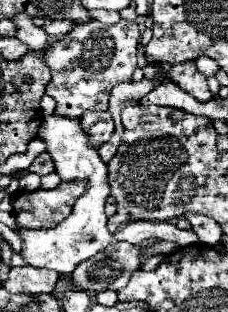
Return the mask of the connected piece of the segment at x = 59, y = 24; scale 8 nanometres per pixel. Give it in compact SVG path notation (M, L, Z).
M34 19L34 21L52 37L66 35L74 27L74 21L70 21L70 19Z

